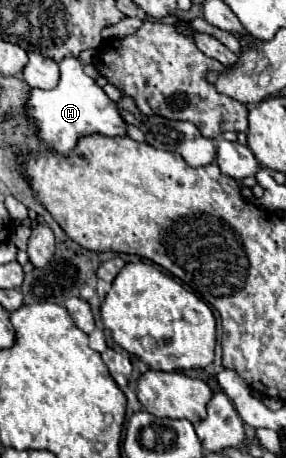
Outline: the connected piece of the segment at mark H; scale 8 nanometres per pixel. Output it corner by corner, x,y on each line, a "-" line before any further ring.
66,57
60,63
60,83
54,89
30,89
28,115
38,125
42,139
62,155
66,155
80,137
90,133
108,137
126,135
126,123
118,115
114,101
110,101
96,81
84,73
84,67
76,57

